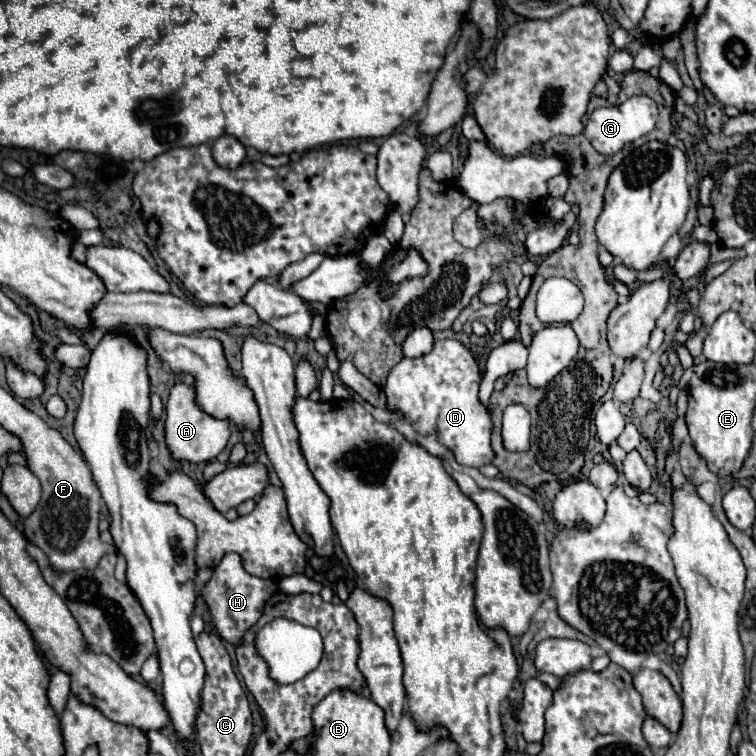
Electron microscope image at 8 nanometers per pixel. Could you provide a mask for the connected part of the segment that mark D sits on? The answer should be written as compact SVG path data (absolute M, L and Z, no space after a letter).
M447 338L447 340L437 340L435 348L421 356L421 358L403 358L387 376L387 384L383 386L383 392L387 396L387 410L403 414L403 420L413 426L413 430L419 436L437 436L437 440L447 446L459 464L481 468L485 464L491 464L493 460L493 450L491 450L491 430L493 422L489 418L487 408L479 402L479 384L481 384L481 372L479 364L459 340Z

